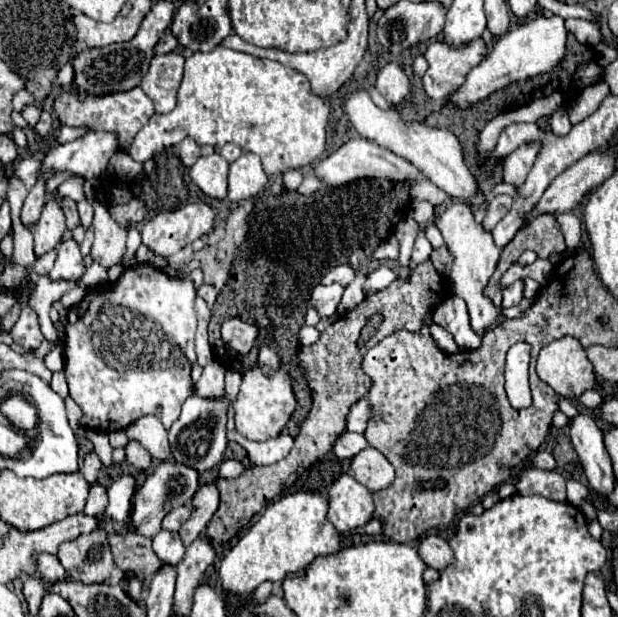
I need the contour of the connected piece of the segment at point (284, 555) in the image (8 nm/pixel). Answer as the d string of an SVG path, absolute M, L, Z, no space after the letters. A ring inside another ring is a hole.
M296 492L282 496L280 500L272 502L264 514L250 526L250 530L238 540L238 544L224 556L220 564L220 580L222 586L234 594L250 594L258 584L270 580L270 582L280 582L286 574L304 570L318 554L332 554L342 548L340 532L326 520L328 512L328 498L316 492Z

